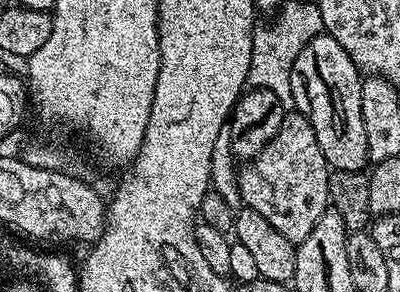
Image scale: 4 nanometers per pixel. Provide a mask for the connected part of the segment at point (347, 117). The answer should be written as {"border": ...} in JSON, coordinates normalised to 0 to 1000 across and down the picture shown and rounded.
{"border":[[[813,113],[760,154],[728,243],[728,332],[743,390],[773,394],[818,558],[840,586],[903,586],[920,558],[920,483],[910,483],[910,401],[900,387],[908,260],[860,182],[860,154]]]}

